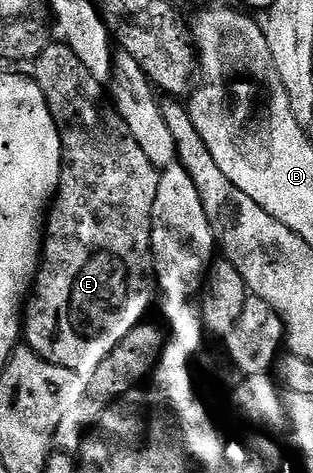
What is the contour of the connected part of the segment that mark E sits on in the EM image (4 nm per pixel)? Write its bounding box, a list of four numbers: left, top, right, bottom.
[25,44,161,378]

